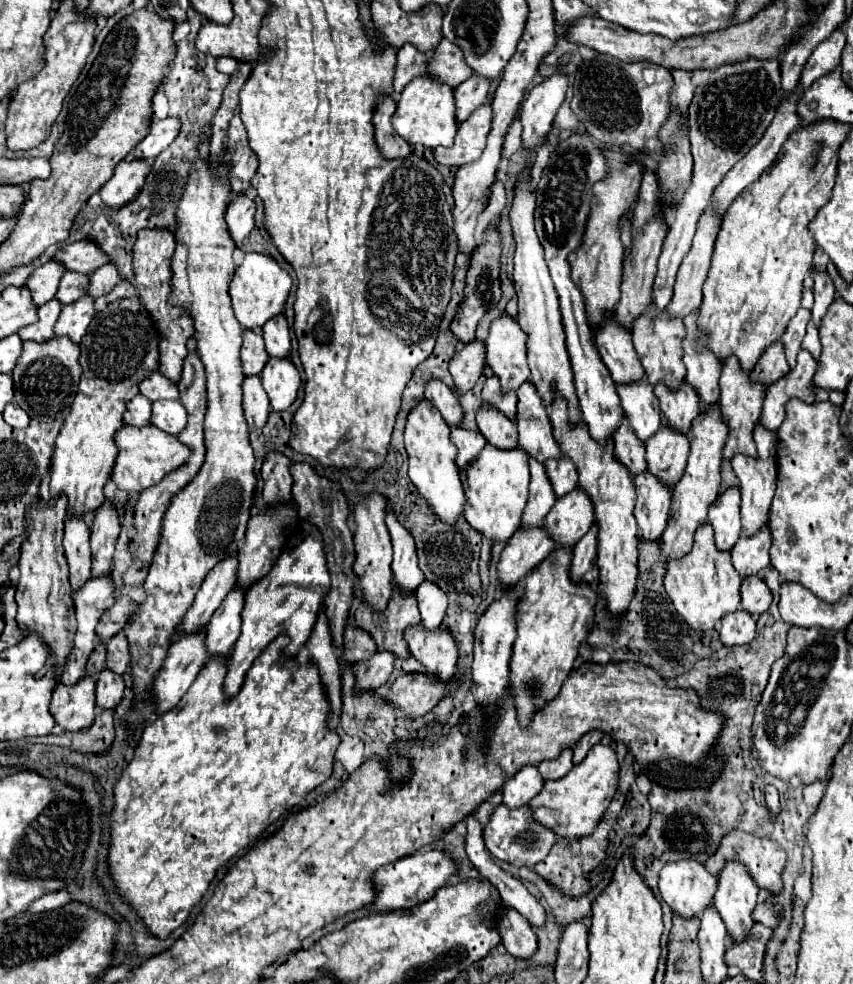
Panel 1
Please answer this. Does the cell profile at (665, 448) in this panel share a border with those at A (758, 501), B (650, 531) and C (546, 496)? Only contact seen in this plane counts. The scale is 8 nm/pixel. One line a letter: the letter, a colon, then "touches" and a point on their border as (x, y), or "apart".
A: apart
B: touches (658, 479)
C: apart

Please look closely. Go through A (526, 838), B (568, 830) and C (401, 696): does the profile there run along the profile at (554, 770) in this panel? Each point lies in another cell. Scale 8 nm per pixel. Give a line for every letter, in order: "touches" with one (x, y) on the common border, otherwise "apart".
A: apart
B: touches (567, 772)
C: apart

